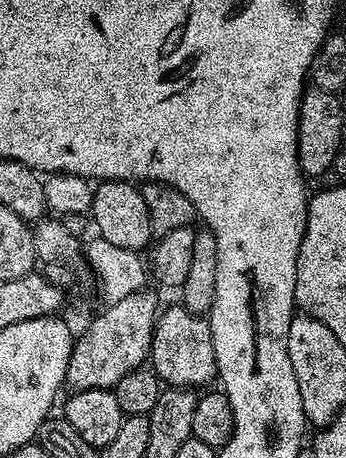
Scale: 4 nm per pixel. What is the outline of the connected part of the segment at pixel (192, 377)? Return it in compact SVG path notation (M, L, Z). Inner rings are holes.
M174 304L170 310L162 309L157 316L148 361L158 378L169 388L198 388L197 386L203 385L204 382L214 381L217 378L217 361L208 317L192 314L180 304Z

